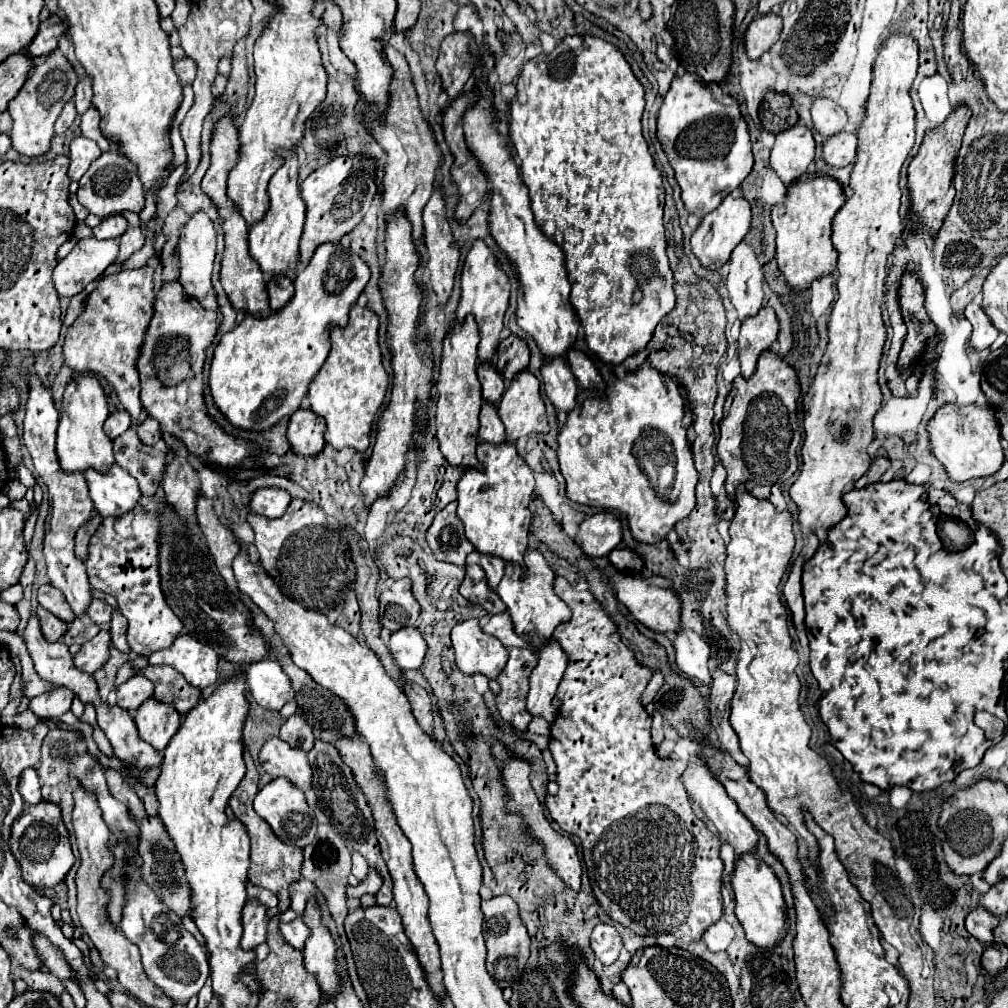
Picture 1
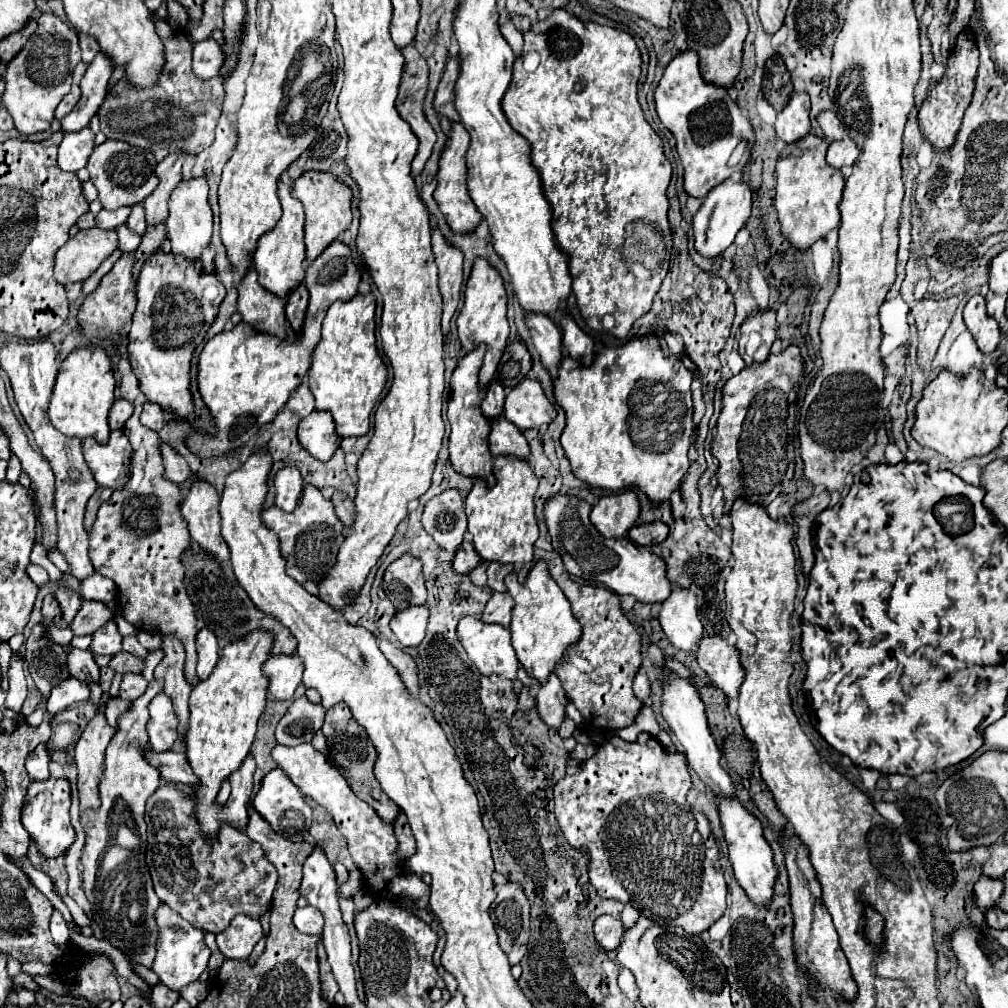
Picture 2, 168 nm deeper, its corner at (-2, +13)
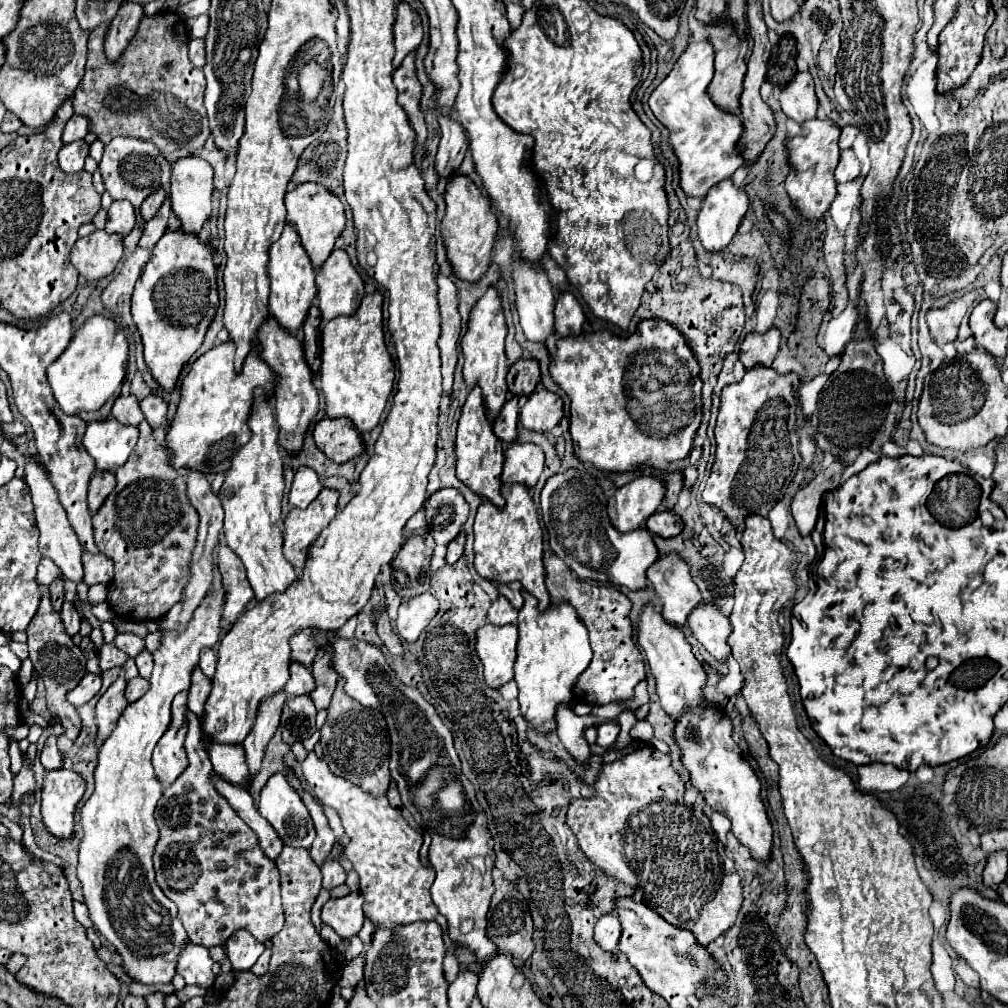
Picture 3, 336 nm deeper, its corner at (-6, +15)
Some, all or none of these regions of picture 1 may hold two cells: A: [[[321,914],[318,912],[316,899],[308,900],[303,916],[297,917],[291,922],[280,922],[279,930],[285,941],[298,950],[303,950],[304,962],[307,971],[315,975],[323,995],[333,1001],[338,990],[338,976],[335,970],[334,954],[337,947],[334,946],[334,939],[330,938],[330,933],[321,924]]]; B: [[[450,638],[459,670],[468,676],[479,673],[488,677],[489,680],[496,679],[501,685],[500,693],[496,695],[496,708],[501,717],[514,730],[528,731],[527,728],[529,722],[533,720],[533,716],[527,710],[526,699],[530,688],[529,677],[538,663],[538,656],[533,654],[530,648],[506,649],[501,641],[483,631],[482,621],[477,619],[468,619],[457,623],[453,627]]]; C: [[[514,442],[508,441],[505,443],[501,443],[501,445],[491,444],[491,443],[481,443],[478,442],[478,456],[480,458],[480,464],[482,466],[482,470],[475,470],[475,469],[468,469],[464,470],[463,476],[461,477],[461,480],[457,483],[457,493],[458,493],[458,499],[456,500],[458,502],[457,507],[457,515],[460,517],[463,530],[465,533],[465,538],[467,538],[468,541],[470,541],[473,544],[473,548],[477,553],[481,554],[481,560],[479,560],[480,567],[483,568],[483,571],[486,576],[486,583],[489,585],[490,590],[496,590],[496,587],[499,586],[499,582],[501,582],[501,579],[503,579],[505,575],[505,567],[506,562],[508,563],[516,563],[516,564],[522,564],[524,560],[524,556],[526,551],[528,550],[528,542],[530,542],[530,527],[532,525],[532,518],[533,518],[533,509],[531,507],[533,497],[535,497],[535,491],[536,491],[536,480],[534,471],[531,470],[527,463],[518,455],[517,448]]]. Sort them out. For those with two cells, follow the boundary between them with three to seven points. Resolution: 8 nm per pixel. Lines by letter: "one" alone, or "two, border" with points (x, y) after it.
A: two, border (299, 918), (307, 925), (310, 931), (303, 950)
B: two, border (508, 650), (506, 662), (497, 679)
C: two, border (481, 554), (492, 554), (495, 557), (500, 557), (505, 562)

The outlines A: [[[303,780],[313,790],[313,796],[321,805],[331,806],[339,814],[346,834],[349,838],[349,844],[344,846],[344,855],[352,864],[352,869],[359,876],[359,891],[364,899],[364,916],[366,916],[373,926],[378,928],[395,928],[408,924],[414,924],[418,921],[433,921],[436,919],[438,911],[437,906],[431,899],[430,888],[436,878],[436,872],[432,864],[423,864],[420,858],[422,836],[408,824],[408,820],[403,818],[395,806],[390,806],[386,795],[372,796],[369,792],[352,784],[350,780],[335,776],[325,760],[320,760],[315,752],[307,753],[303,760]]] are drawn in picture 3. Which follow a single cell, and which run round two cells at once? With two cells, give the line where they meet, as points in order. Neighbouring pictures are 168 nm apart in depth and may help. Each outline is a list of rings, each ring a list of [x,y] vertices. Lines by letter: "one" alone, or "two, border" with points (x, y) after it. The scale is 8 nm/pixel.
A: one

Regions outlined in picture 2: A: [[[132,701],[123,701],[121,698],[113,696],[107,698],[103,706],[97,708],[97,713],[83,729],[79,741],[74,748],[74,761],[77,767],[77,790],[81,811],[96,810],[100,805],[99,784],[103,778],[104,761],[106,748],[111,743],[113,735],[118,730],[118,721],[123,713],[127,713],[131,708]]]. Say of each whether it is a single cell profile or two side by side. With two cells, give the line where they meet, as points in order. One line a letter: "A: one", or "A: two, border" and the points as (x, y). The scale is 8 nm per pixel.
A: two, border (103, 706), (103, 716), (115, 730)

